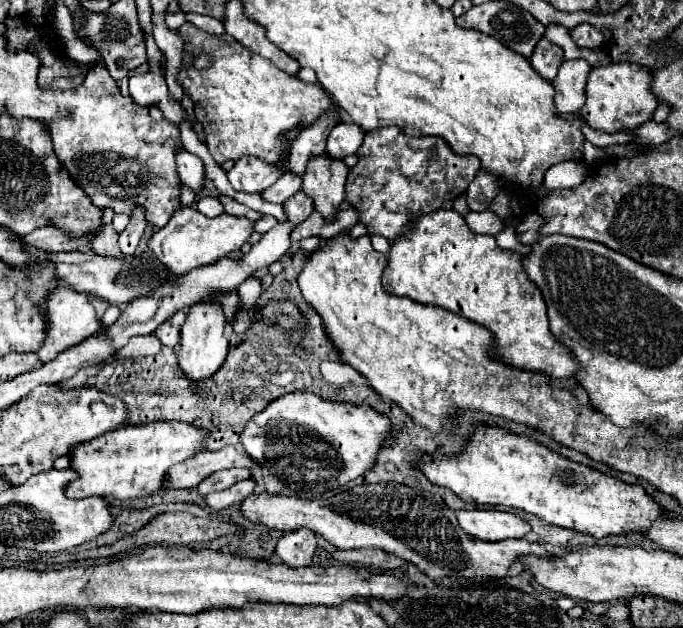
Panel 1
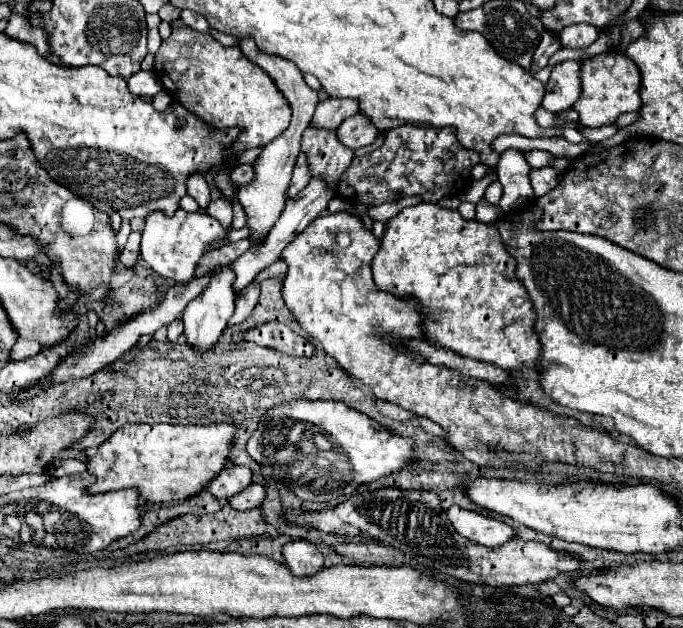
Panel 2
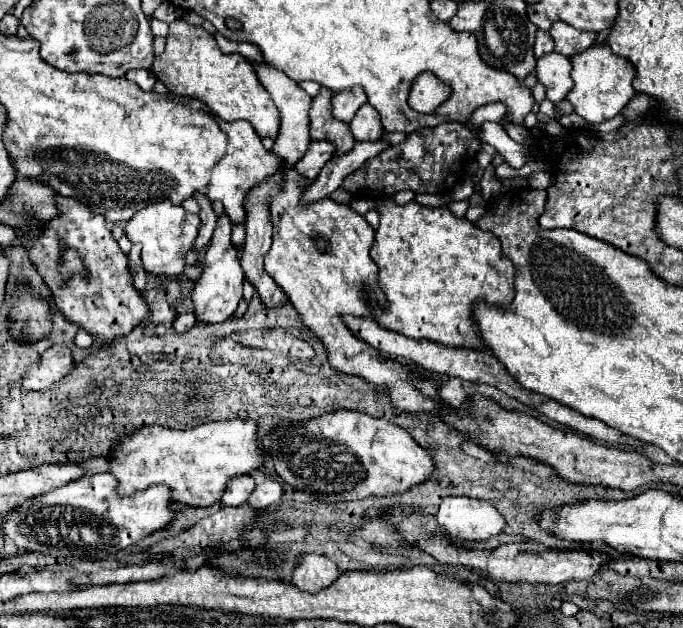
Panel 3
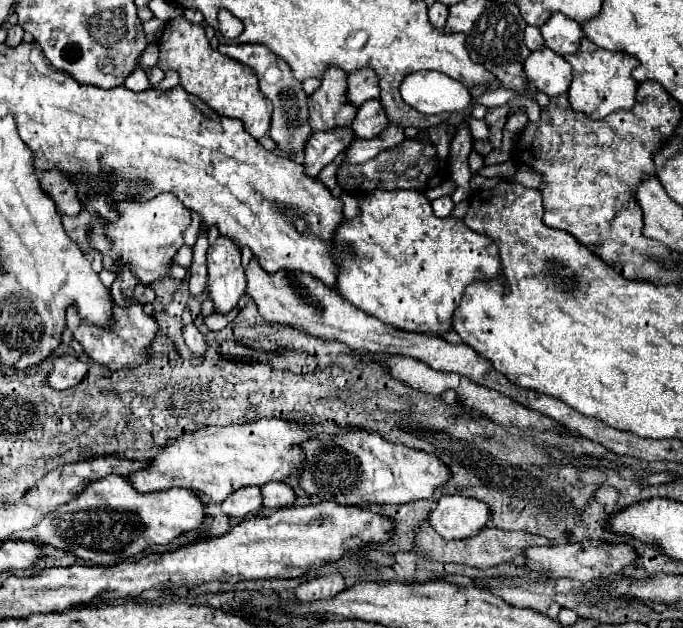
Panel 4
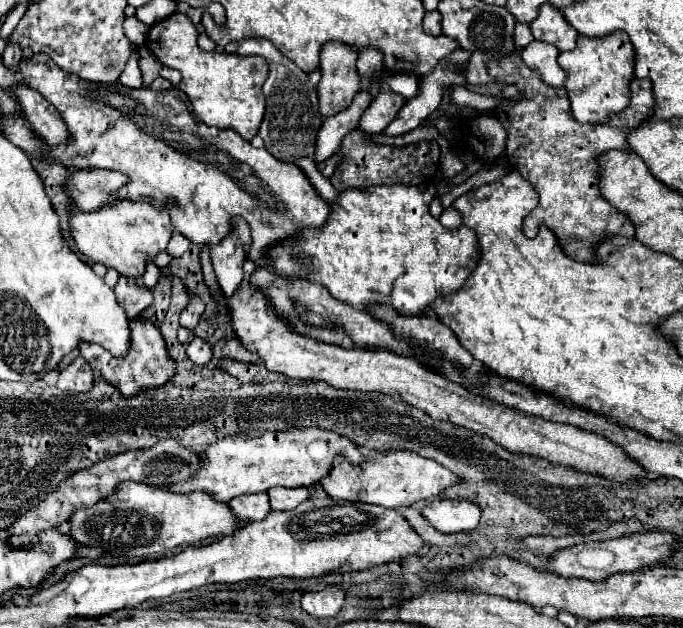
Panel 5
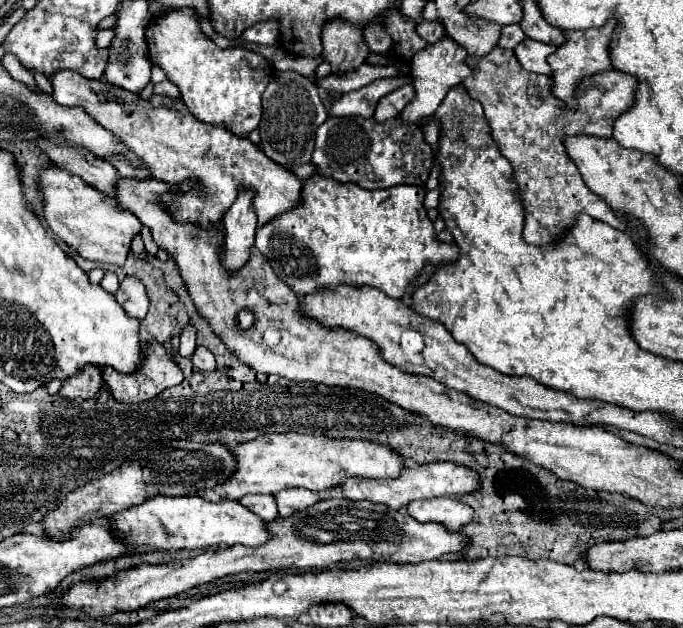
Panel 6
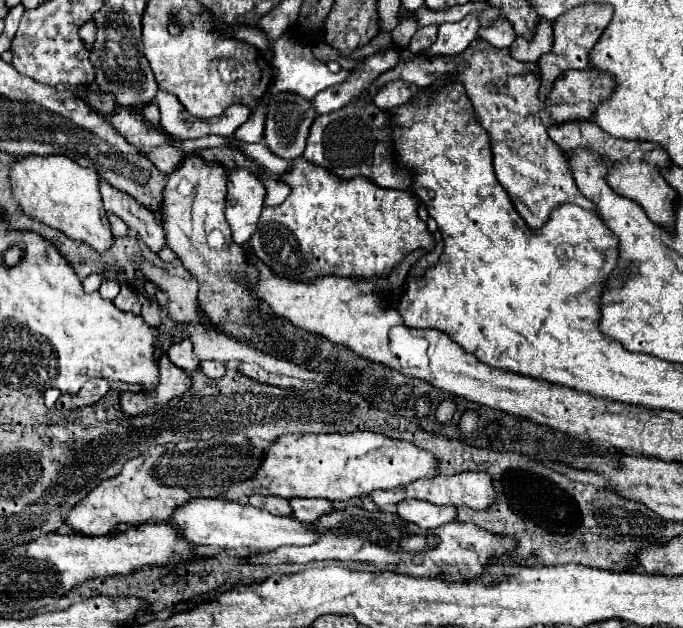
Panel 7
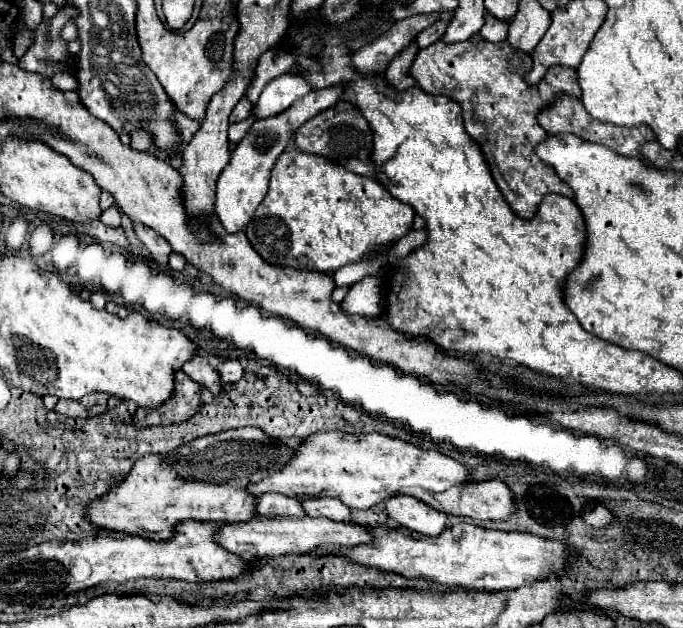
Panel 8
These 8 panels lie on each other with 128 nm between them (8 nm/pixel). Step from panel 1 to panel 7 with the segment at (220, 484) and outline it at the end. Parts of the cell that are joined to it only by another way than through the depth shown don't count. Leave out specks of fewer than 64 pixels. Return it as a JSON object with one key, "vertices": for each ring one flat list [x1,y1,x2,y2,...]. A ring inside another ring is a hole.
{"vertices":[[252,496,250,504,256,508,262,508,262,510,268,510,276,516,290,516,292,514,290,502,284,498,278,498,278,496]]}

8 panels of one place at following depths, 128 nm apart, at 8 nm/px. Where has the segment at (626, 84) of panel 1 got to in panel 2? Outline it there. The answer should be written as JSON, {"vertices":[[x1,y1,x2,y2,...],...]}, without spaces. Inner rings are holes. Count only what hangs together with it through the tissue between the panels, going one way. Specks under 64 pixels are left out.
{"vertices":[[604,52,594,58,582,60,580,68,580,80,582,80,582,94,572,106,580,114,580,124,588,128,600,128,606,124,614,124,620,114,626,112,638,112,642,106,640,100,640,70,636,64,618,52]]}

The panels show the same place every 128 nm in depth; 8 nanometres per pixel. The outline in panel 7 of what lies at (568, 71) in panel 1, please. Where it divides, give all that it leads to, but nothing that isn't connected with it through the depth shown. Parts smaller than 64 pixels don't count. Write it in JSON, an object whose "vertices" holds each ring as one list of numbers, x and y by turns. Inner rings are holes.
{"vertices":[[540,20,540,28,536,28,536,40,518,38,510,46,510,54,520,62,538,62,542,54,552,48,552,24,548,20]]}

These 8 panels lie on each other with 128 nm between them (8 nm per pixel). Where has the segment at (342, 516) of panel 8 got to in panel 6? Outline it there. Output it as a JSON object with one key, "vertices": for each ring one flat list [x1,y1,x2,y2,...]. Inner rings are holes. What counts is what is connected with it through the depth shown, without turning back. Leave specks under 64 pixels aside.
{"vertices":[[290,488,290,490,278,492,274,498,278,502,278,514,284,518,288,518,294,512,300,512,300,510,304,510,320,500,318,492,310,492,304,488]]}

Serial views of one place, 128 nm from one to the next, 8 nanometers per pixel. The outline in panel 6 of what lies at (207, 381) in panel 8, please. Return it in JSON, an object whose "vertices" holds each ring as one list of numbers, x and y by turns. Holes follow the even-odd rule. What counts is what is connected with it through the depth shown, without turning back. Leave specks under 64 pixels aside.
{"vertices":[[186,324,186,328,184,328,182,334,180,334,180,346,178,346,178,352,180,352,180,356,190,358,194,350,196,350,196,330,194,330,192,324]]}

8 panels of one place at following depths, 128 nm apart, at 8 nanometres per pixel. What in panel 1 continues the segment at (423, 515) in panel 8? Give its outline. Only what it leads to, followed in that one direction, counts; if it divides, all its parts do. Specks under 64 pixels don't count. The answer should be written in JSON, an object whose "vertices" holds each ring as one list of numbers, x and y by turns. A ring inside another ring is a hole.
{"vertices":[[460,510,456,512,460,528,476,540,508,540,524,538,530,532,530,524,510,512,498,510]]}

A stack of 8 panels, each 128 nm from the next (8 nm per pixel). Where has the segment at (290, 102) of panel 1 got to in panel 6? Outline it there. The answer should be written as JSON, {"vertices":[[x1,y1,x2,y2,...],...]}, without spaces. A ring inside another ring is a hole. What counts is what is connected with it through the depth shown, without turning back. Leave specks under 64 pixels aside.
{"vertices":[[194,8,170,10,154,16,146,28,150,62,168,74,182,94,186,108,200,120,226,126,246,138,262,116,262,92,270,82,272,66,264,56,244,48,218,48,200,28]]}

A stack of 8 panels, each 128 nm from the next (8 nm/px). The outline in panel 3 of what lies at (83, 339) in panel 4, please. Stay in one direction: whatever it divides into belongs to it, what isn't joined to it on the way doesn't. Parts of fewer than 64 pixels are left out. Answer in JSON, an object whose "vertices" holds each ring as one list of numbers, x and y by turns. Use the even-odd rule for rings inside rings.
{"vertices":[[58,198,58,208,62,214,54,220,50,220,44,226,44,232,40,238,28,244,28,256,38,274,44,278,46,286,50,288,54,302,58,310,74,324,78,324,82,330,86,330,94,340,100,342,112,342,120,336,128,336,146,316,148,306,142,300,140,292,130,284,132,276,128,272,128,258,118,248,118,242,112,238,104,216,92,214,82,202,74,198],[64,242,70,248,76,248,80,258,84,260,90,280,84,280,80,276,70,278,60,286,60,248,58,244]]}

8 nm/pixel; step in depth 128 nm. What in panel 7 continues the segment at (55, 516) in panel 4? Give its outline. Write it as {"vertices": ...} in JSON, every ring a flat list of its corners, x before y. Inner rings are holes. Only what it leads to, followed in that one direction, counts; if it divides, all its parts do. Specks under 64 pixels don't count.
{"vertices":[[222,498,190,500,188,504,184,504,182,508,174,512,172,520,184,530,186,538,194,544,210,544,210,546,220,546,220,548,244,546,256,552,272,552,280,546,290,546,290,544,306,546,306,544,314,544,320,536,312,524,284,518,284,516,274,516,250,504,242,506,238,502,230,502]]}

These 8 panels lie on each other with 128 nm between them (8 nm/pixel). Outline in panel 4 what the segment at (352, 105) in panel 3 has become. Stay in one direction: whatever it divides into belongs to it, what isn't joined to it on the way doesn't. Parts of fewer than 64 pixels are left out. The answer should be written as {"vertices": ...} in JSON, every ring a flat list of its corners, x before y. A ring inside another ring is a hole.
{"vertices":[[362,68,362,72,352,72,348,76,348,98,356,108,362,106,366,100,378,96,380,96,378,76,376,72,372,72,372,68]]}

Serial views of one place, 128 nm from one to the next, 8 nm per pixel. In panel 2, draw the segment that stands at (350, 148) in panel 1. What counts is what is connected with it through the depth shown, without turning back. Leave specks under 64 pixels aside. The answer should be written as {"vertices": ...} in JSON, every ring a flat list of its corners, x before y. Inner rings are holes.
{"vertices":[[350,116,348,120,344,120,344,124,340,124,340,128,336,130,340,142,352,150,358,150,362,146,368,146,376,140,378,130,372,124,372,120,368,120,366,116]]}

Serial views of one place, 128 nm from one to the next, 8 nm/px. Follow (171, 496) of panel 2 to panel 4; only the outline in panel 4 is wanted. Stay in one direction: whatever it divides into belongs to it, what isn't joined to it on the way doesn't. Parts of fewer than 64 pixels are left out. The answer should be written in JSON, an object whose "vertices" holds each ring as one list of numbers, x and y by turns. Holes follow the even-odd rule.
{"vertices":[[262,418,244,426,206,426,194,434,172,440,162,454,152,458,148,470,130,474,130,482,138,492,158,492,182,486,204,494,204,504,220,504,238,488,264,486,274,480,286,482,302,468,302,442,312,438,312,430,298,422,278,418]]}

